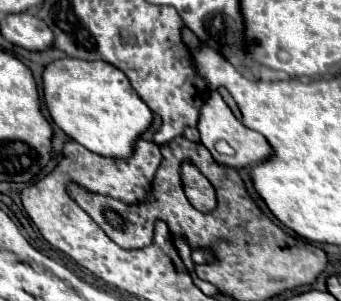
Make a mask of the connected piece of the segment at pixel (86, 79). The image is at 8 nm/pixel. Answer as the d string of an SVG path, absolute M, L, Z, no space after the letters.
M60 58L50 62L42 72L42 92L44 92L44 102L54 126L58 126L70 140L102 156L126 158L128 154L132 154L138 134L142 134L152 122L150 108L136 96L128 78L120 70L116 70L112 64L102 60L88 62L78 58Z

